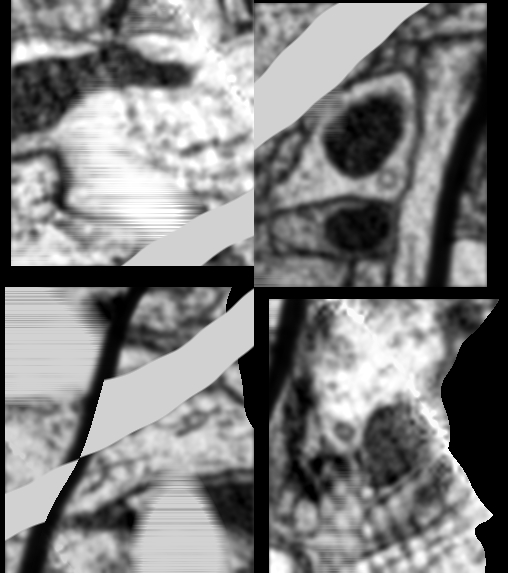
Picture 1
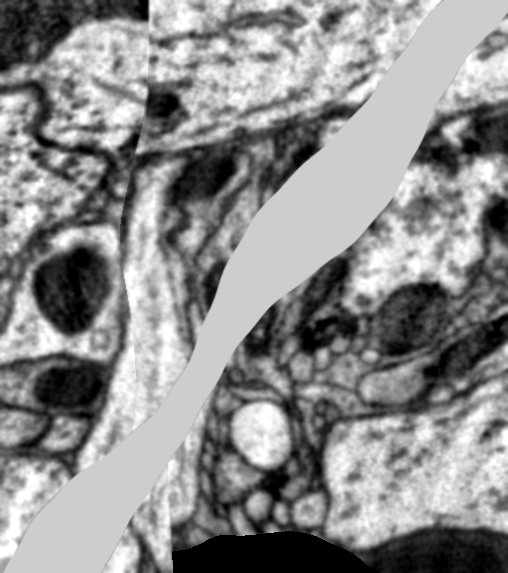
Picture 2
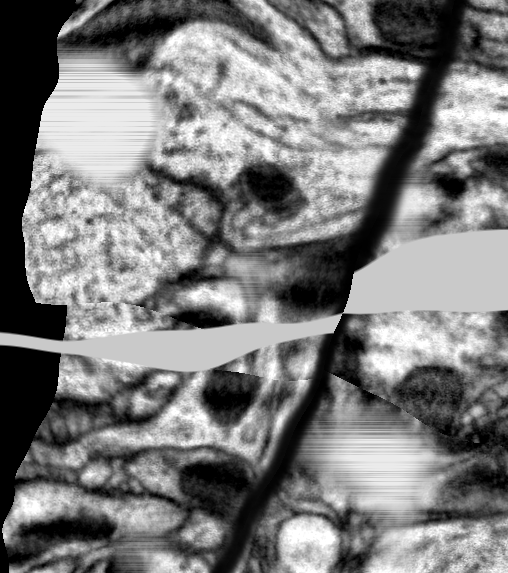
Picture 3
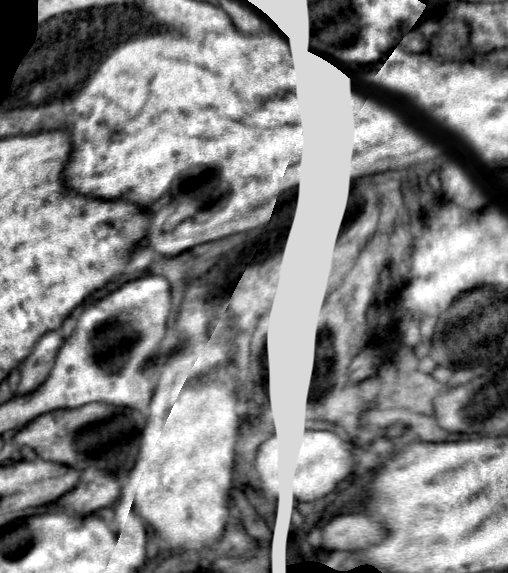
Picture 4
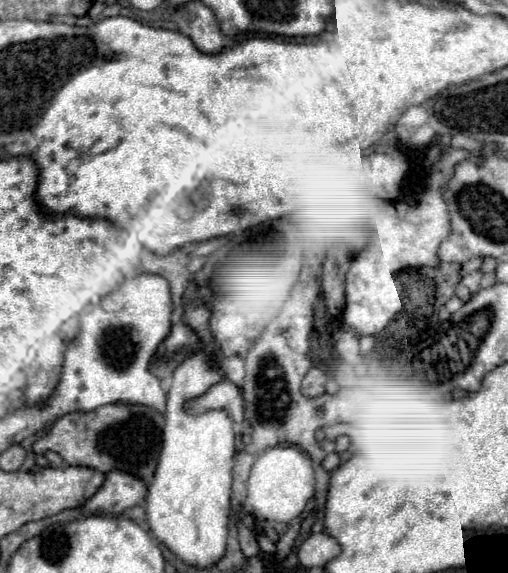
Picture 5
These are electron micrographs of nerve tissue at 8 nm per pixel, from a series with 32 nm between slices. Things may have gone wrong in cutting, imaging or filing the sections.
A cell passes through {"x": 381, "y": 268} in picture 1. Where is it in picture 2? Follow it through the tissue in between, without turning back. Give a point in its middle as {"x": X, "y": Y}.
{"x": 67, "y": 432}

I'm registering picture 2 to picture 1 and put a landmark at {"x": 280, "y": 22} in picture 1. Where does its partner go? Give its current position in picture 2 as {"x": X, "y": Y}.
{"x": 24, "y": 211}

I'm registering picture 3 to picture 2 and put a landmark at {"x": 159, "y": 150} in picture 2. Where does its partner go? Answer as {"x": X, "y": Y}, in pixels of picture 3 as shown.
{"x": 275, "y": 243}

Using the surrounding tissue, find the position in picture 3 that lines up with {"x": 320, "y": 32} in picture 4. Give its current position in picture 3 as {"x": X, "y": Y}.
{"x": 396, "y": 32}

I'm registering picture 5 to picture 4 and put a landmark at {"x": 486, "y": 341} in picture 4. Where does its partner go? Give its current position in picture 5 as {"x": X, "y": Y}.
{"x": 414, "y": 322}

